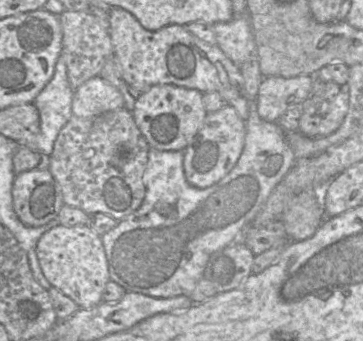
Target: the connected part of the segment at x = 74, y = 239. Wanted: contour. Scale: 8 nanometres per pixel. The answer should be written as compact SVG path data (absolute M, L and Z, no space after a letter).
M57 225L46 231L36 244L40 268L47 281L71 298L79 308L92 308L101 302L110 280L108 262L101 236L88 225Z

